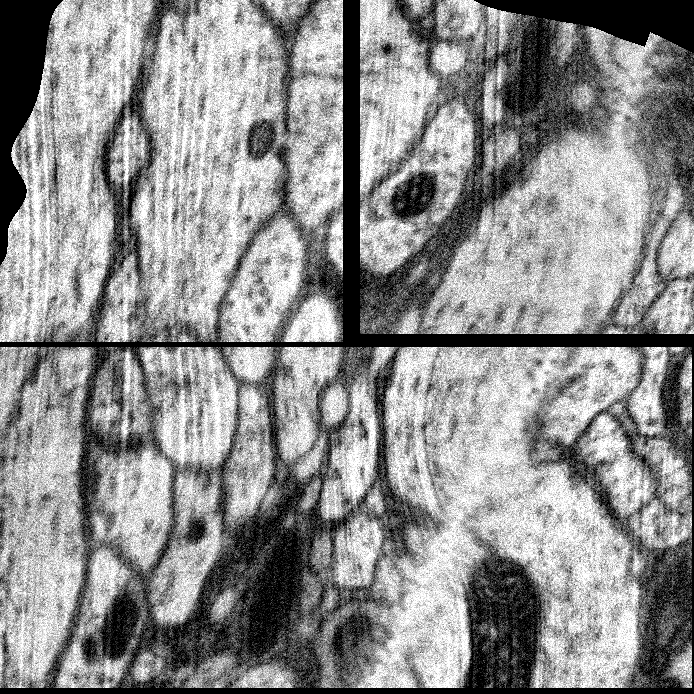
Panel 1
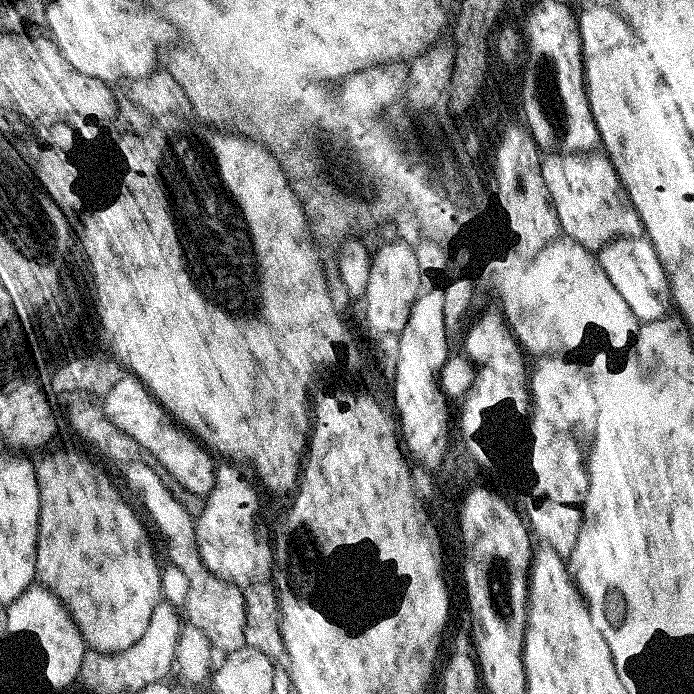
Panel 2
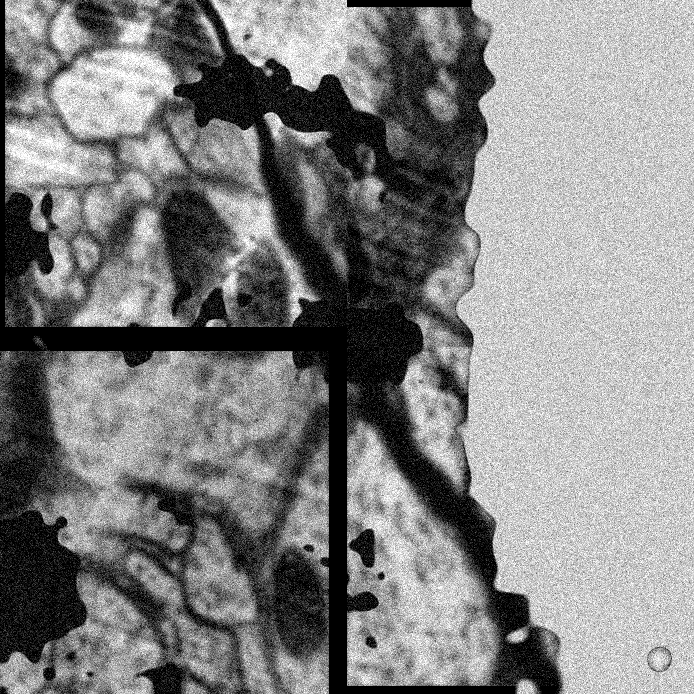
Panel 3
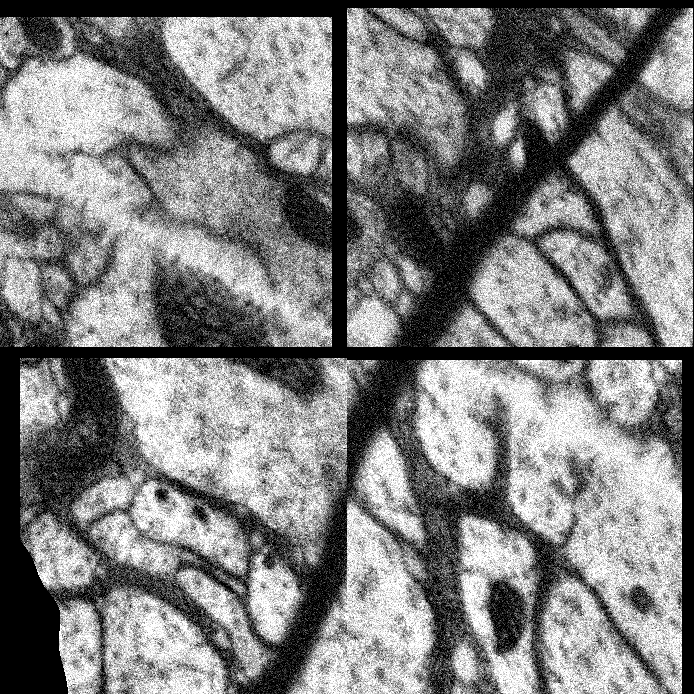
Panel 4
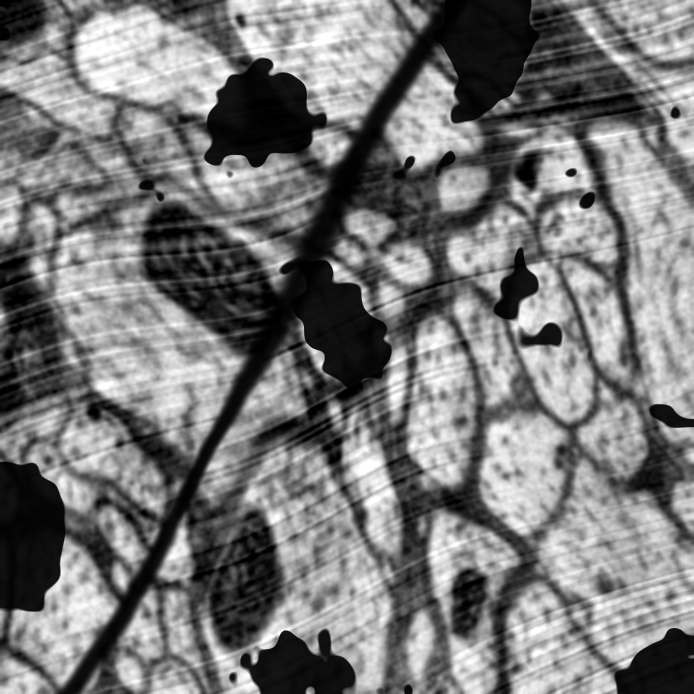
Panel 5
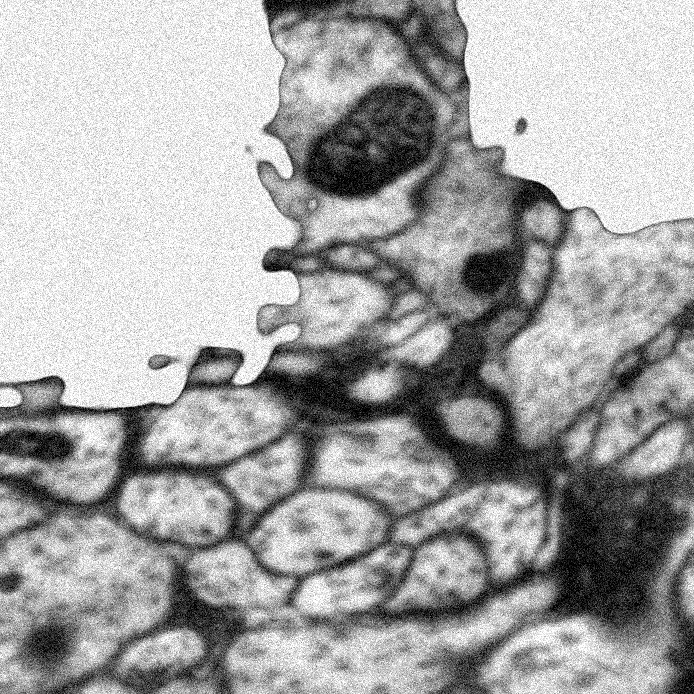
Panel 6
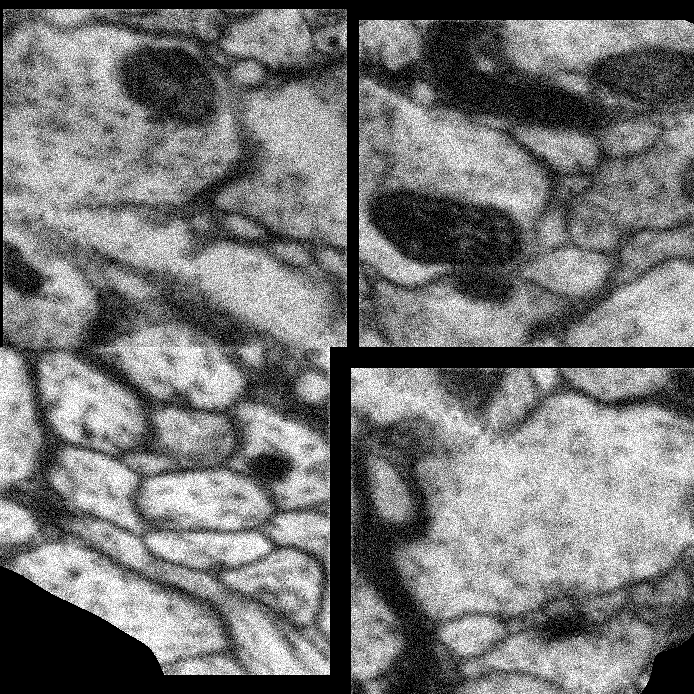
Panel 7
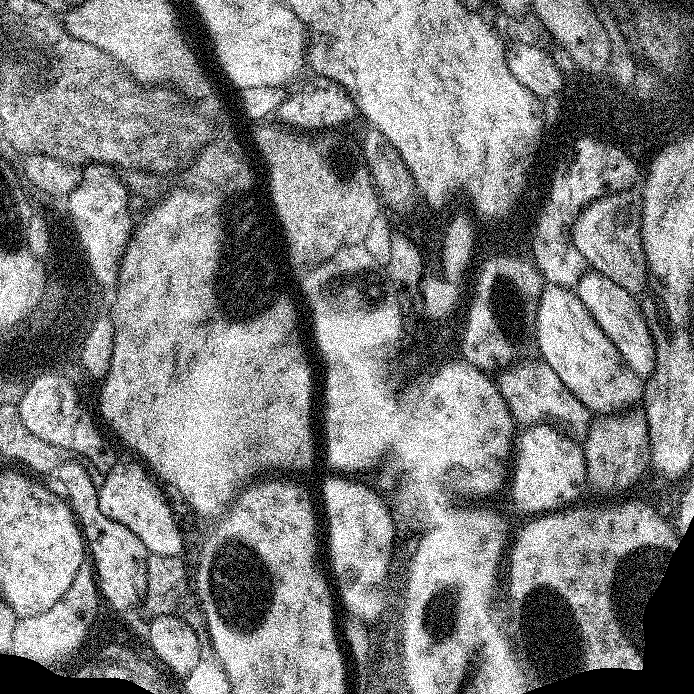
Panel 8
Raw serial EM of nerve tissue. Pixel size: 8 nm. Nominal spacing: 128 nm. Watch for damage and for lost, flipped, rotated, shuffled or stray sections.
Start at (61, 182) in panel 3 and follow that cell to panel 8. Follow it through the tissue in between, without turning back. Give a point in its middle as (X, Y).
(127, 22)

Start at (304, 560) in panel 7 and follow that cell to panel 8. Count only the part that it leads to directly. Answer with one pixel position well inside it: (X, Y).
(618, 254)

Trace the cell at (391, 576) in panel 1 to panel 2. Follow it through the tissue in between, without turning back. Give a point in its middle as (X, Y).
(355, 259)

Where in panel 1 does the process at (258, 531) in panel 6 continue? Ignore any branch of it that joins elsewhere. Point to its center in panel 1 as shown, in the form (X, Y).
(195, 391)

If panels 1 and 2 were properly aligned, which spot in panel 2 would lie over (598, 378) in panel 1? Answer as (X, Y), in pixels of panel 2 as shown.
(236, 523)

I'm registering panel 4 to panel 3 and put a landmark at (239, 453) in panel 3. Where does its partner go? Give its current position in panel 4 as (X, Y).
(291, 471)

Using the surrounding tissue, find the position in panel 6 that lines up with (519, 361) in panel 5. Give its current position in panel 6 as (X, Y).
(287, 487)

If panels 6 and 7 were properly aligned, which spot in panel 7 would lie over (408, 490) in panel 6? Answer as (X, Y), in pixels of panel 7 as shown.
(315, 488)

